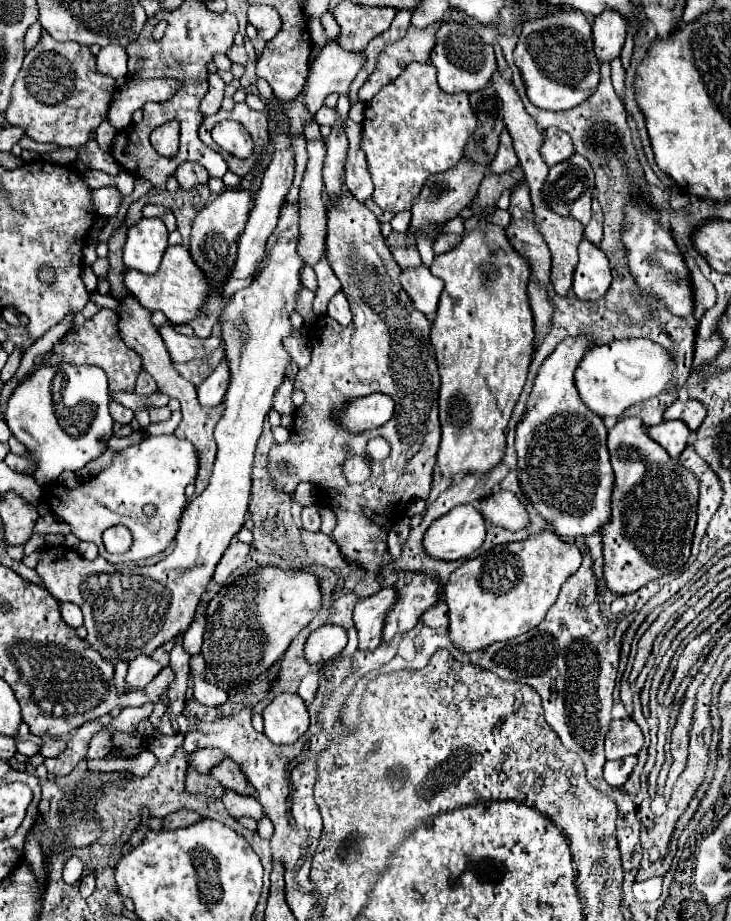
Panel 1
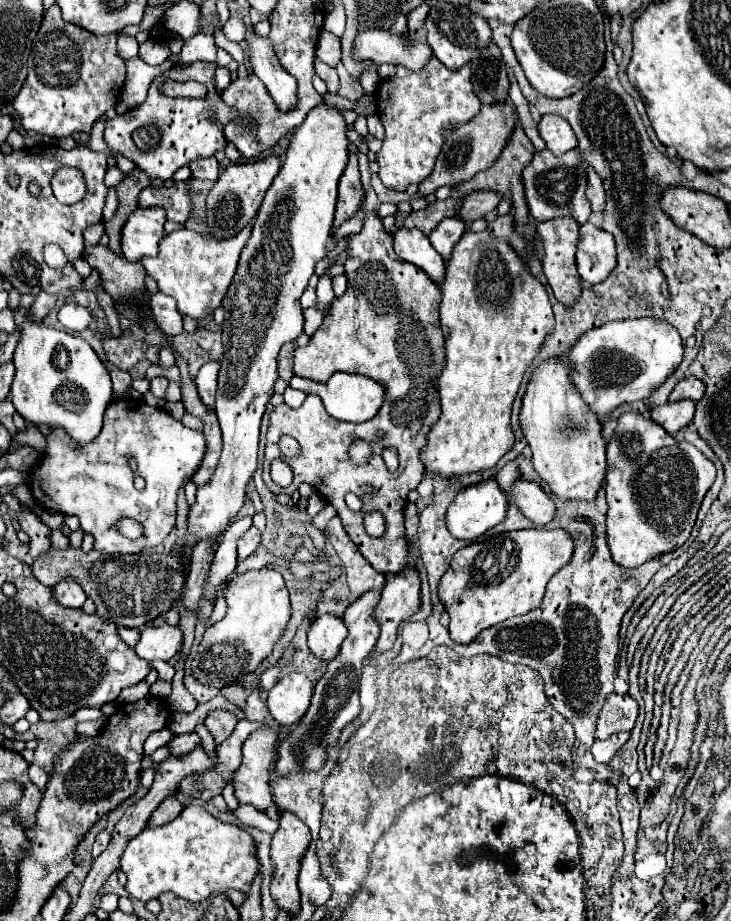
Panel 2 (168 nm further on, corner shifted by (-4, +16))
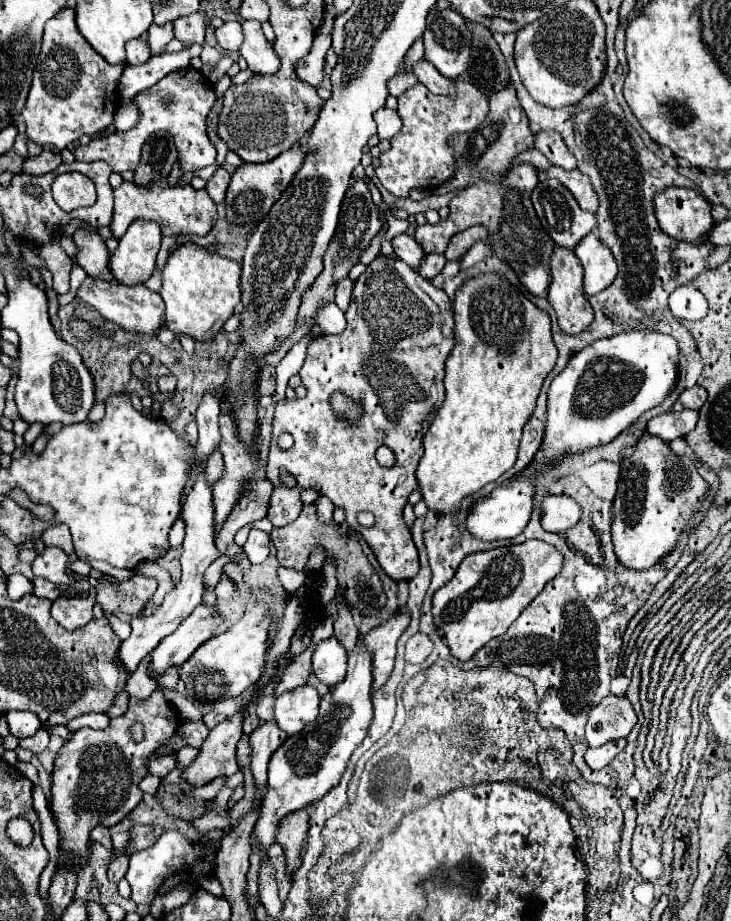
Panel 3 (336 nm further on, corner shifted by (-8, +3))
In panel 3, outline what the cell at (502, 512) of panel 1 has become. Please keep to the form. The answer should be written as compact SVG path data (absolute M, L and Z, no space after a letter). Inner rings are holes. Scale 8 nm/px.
M547 495L543 499L541 511L541 527L549 533L565 531L581 519L581 507L565 495Z

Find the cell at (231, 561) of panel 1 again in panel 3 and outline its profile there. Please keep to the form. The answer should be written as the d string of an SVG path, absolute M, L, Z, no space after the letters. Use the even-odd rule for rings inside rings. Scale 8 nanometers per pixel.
M251 529L251 533L249 533L249 539L247 539L247 543L243 545L243 551L245 551L245 555L249 557L249 561L253 563L253 565L259 565L259 563L263 563L265 559L267 559L267 555L269 555L269 533L265 533L265 531L259 531L259 529Z

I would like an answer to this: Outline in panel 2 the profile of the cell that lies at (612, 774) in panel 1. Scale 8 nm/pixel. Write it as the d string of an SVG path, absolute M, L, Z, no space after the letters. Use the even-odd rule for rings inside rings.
M619 732L615 736L609 736L607 740L595 740L595 744L591 746L591 754L597 762L609 762L615 752L629 740L629 732Z

